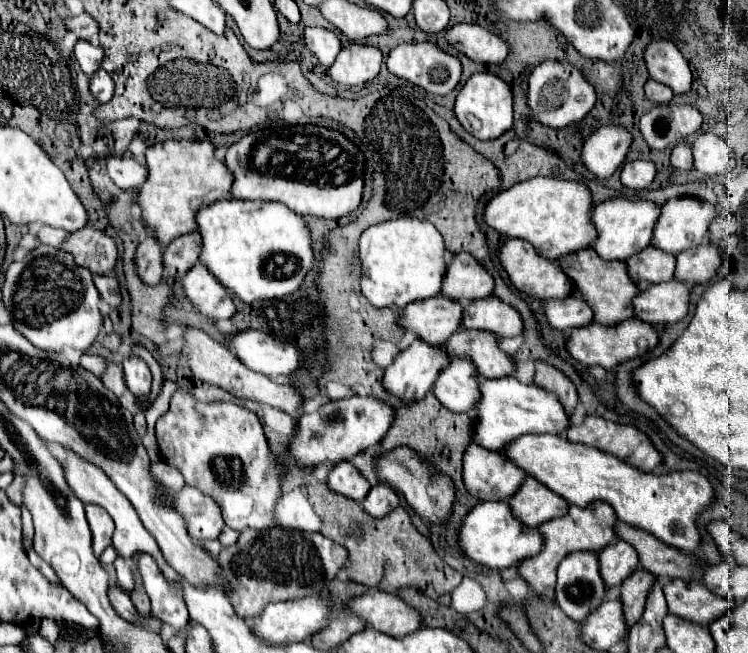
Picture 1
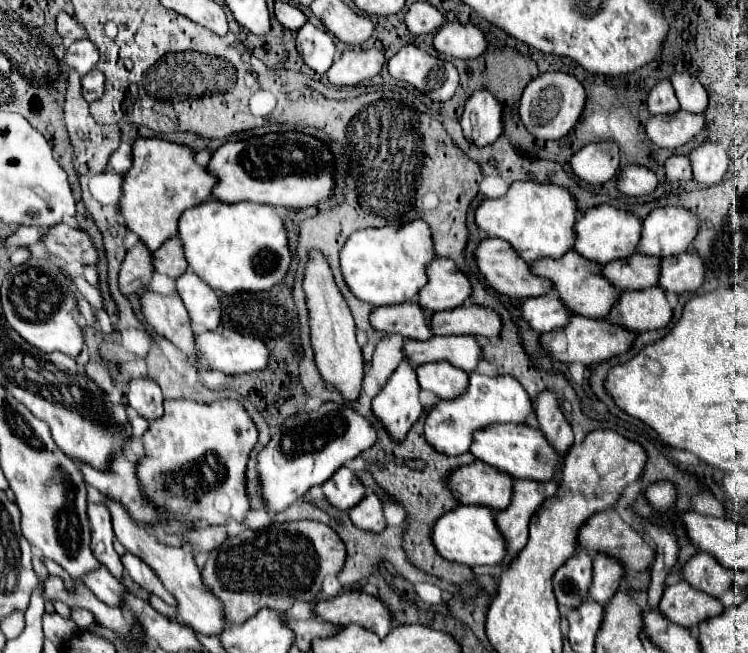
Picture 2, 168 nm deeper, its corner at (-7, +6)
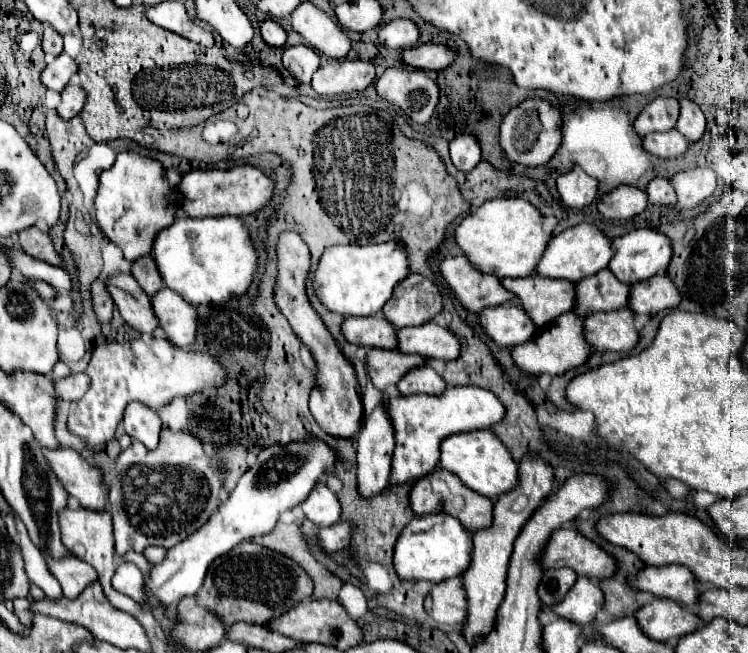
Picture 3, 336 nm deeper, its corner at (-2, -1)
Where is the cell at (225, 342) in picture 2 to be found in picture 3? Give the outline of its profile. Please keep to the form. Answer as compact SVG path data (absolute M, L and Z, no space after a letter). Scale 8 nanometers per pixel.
M156 336L152 344L146 344L142 338L126 344L96 344L84 372L90 376L90 390L82 400L70 404L68 432L82 438L86 442L86 450L92 454L104 450L106 444L116 436L124 408L130 402L146 404L158 412L174 398L190 396L192 392L200 390L200 386L220 386L226 376L224 366L214 356L200 356L198 352L180 348L176 350L160 336Z

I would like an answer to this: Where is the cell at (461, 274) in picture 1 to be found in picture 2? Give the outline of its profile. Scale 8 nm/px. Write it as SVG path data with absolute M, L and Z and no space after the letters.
M439 257L429 265L429 283L421 289L417 301L429 313L455 309L471 299L473 285L467 273L463 273L457 263L449 257Z

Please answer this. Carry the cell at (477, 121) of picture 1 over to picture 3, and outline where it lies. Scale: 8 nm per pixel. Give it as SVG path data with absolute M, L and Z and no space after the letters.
M472 134L456 138L450 142L452 164L462 172L470 172L480 162L480 154L482 154L480 144Z

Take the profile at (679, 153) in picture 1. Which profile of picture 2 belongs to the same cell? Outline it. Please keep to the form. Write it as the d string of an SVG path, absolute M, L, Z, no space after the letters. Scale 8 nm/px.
M687 155L669 157L665 161L665 171L667 171L667 179L671 179L671 181L689 181L693 177L691 161Z

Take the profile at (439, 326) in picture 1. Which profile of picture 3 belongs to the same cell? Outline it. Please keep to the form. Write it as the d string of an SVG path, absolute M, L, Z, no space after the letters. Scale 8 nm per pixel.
M380 314L364 318L346 318L340 330L350 344L358 346L392 350L392 344L396 344L396 330Z

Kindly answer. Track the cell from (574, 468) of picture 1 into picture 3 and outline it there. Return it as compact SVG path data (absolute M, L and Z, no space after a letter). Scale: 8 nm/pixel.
M472 430L450 434L440 444L440 466L460 478L460 482L488 498L500 496L518 484L518 464L512 460L510 452L492 436L488 430Z

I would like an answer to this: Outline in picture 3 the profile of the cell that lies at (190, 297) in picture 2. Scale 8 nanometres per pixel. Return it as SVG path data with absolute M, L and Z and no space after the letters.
M170 288L158 290L152 296L152 308L158 318L158 328L176 348L188 348L196 336L196 310L180 300Z

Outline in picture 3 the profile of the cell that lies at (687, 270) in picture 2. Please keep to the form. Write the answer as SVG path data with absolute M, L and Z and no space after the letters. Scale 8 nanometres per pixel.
M652 276L652 280L644 280L644 284L634 284L628 296L628 308L634 314L658 314L668 308L676 308L680 302L680 294L672 288L672 282L662 276Z

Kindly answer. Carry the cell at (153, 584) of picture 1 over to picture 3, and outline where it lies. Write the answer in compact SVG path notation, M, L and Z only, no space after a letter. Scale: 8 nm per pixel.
M126 562L118 566L116 576L112 578L112 588L134 598L136 602L140 602L140 584L144 584L142 572L134 564L126 564Z

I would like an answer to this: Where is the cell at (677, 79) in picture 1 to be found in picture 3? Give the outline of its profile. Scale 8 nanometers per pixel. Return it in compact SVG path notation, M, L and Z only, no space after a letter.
M680 100L680 118L676 124L676 130L688 140L688 142L698 142L704 134L704 126L706 126L706 118L702 114L702 110L690 102L690 100Z

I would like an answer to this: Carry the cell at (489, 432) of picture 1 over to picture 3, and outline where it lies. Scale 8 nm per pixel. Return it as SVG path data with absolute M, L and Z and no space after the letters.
M452 386L446 388L440 396L384 396L382 402L396 436L388 480L390 486L404 486L432 472L438 466L436 460L440 460L440 440L444 440L444 436L450 436L452 432L488 428L498 424L500 416L504 416L504 406L500 400L496 400L496 396L492 396L492 392L472 386Z

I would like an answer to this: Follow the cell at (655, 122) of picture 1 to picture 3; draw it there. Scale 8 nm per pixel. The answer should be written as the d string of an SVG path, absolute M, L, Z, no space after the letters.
M676 130L662 134L654 132L644 136L644 150L658 158L678 158L680 154L686 152L686 148L688 148L688 140L684 140Z

